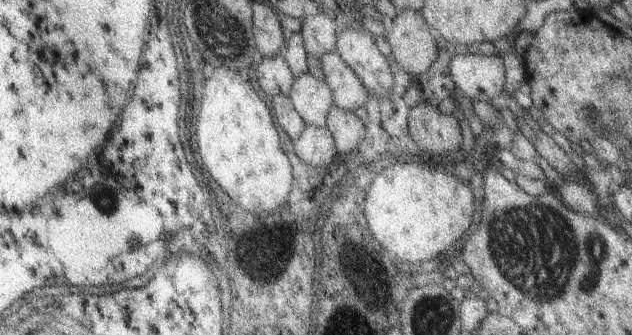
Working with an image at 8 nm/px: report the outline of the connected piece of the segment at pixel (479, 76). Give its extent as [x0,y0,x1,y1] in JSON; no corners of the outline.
[447,52,504,101]

